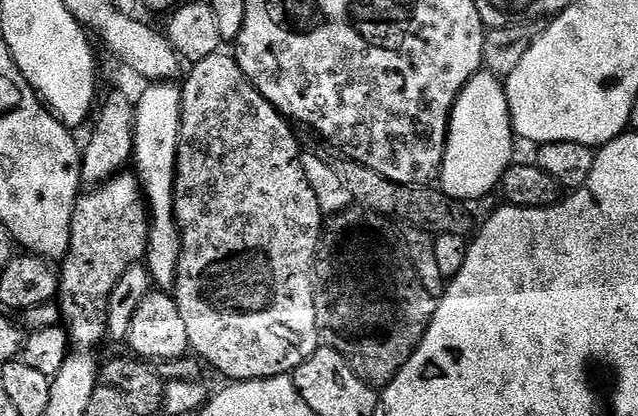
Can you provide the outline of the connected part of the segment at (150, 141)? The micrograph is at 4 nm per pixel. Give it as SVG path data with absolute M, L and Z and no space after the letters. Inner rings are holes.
M153 83L146 87L149 88L144 91L139 103L137 101L135 105L132 162L142 194L147 200L149 218L152 222L145 266L152 284L167 291L175 284L181 249L179 226L174 214L174 189L182 92L178 86L171 83Z

